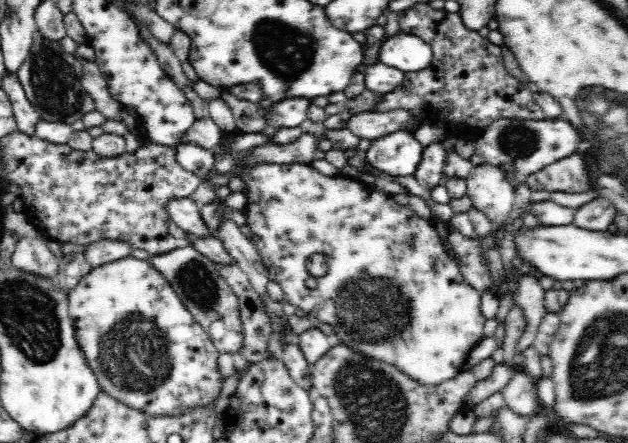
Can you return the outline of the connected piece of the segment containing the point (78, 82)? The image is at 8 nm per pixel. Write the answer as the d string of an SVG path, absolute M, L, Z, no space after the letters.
M38 29L34 31L32 41L34 43L28 51L30 57L22 63L16 77L42 121L72 125L76 119L82 119L88 111L94 109L94 99L82 85L84 75L82 59L76 59L72 53L66 53L60 41L46 39Z

